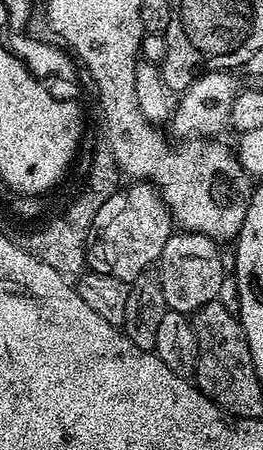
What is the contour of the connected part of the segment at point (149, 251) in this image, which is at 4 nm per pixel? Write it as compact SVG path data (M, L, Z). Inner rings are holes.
M132 181L110 196L91 217L91 236L87 244L87 266L94 273L108 274L125 283L152 269L165 248L165 240L173 233L171 213L159 191L149 182Z

